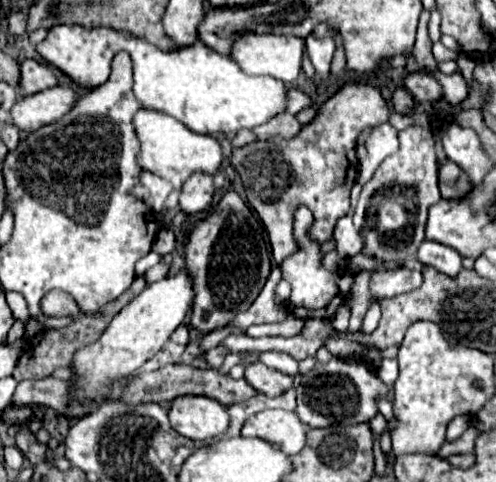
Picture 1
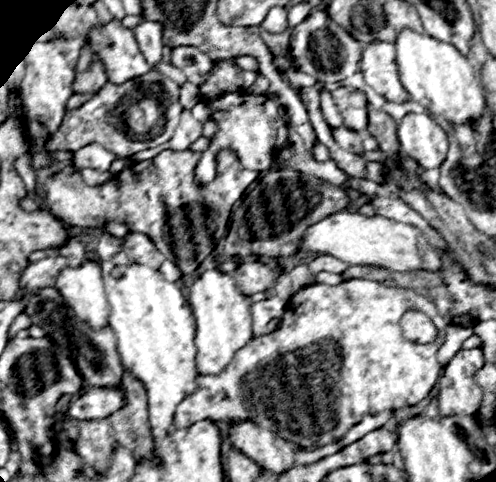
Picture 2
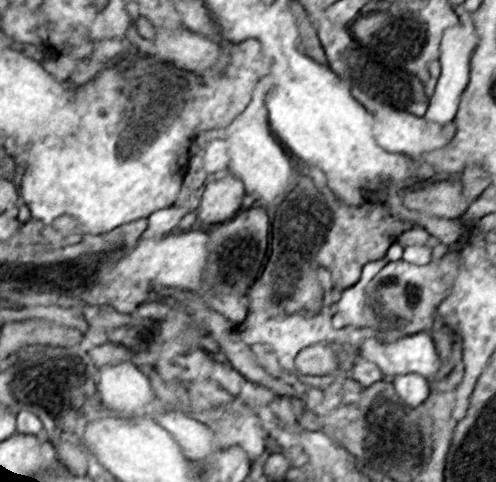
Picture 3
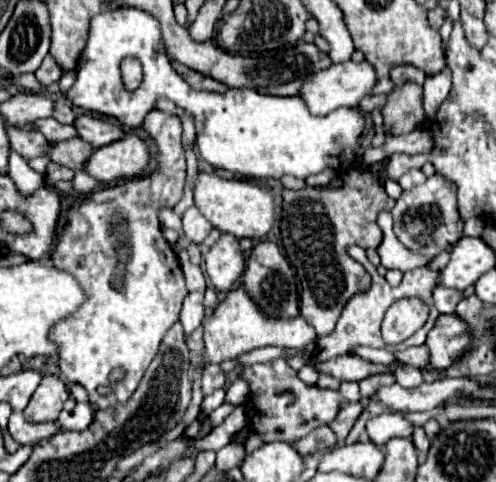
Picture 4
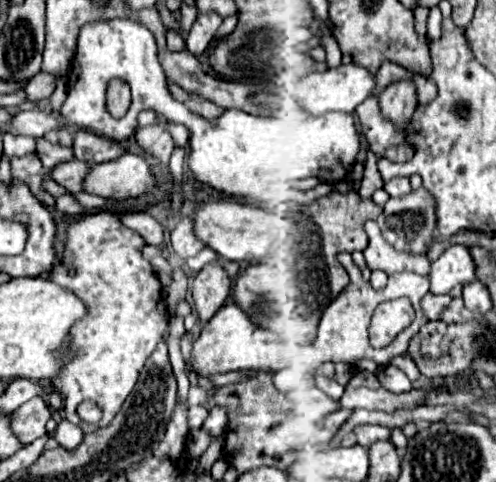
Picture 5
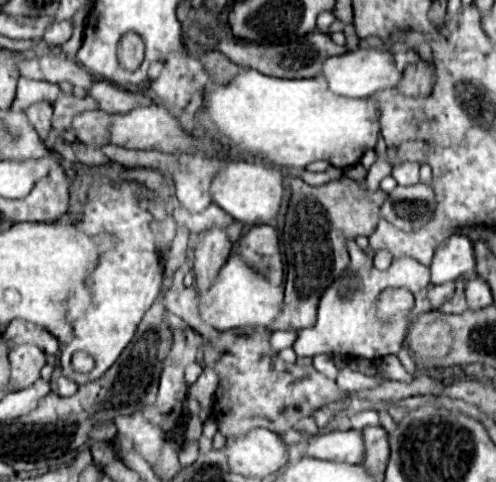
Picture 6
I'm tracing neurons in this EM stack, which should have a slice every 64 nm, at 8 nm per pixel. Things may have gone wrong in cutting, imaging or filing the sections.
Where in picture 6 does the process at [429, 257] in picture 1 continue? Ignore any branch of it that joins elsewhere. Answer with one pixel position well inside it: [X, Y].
[478, 296]

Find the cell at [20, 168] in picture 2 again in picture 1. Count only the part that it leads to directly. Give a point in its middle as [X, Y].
[423, 88]

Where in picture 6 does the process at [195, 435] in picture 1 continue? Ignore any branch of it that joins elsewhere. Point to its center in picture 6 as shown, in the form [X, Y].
[261, 454]

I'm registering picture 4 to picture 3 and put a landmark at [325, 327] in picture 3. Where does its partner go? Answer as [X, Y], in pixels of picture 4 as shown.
[385, 292]

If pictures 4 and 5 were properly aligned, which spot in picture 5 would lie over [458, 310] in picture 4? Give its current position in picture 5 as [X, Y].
[442, 317]

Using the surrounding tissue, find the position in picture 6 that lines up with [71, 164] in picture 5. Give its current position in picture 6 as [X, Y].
[82, 112]

